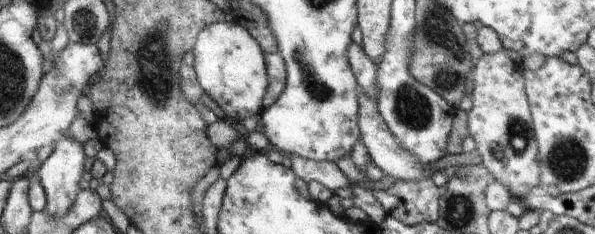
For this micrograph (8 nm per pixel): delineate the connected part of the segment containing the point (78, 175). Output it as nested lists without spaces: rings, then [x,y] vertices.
[[[68,133],[66,134],[66,138],[62,138],[60,142],[56,142],[51,157],[45,160],[37,174],[48,193],[49,204],[47,211],[54,218],[64,218],[68,214],[68,210],[74,206],[74,202],[78,200],[80,192],[83,191],[80,187],[80,182],[82,182],[82,179],[84,180],[82,176],[86,172],[86,160],[88,158],[86,158],[84,145],[70,136],[72,134]]]

